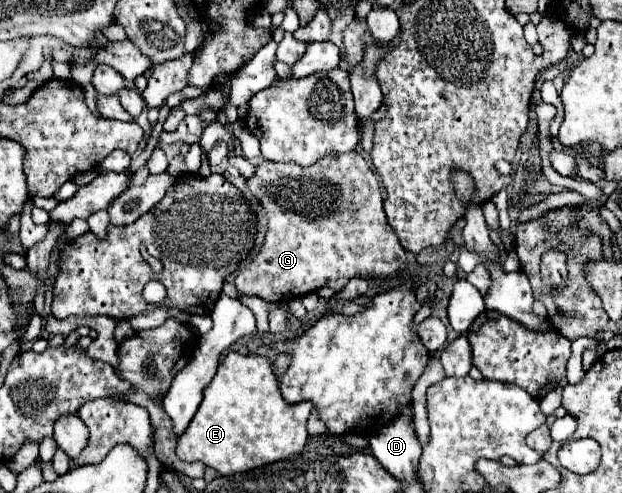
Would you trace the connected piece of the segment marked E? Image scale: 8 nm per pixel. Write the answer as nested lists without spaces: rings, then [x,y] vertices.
[[[229,352],[213,376],[211,384],[207,386],[207,394],[193,416],[187,430],[179,436],[175,452],[185,462],[203,462],[205,466],[215,468],[221,476],[229,476],[235,472],[247,472],[275,460],[289,458],[299,454],[307,442],[307,420],[313,410],[311,402],[301,404],[285,404],[279,392],[279,384],[273,374],[273,366],[263,356],[241,356],[239,352]]]

